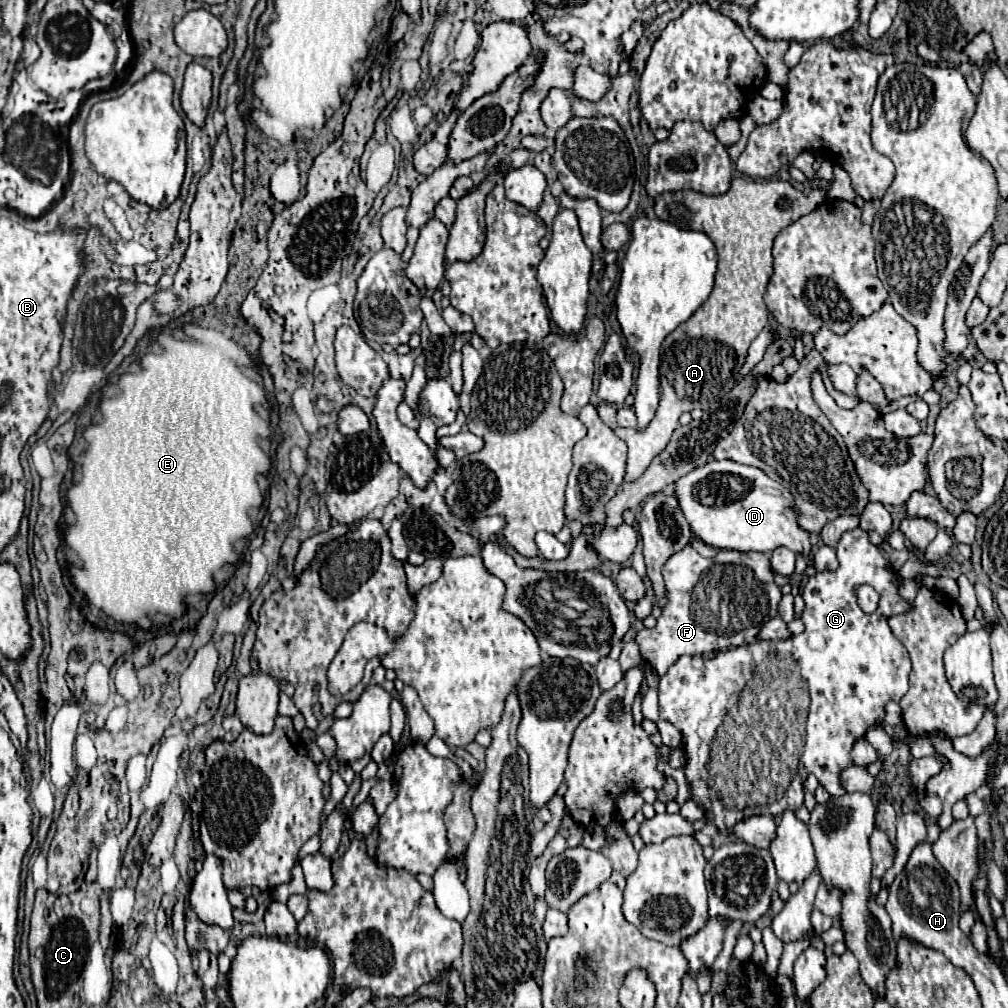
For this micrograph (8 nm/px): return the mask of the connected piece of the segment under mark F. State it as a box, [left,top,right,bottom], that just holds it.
[635,544,781,676]

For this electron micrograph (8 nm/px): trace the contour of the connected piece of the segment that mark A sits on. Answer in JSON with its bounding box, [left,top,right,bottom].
[615,178,827,482]

